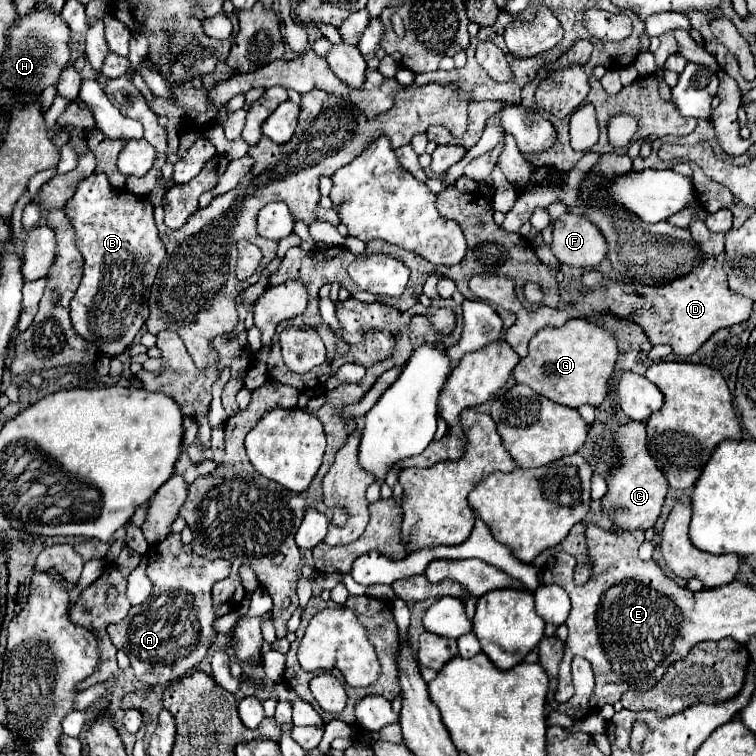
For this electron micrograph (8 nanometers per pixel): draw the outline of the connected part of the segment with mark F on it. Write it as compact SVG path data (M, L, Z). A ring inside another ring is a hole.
M563 214L553 224L551 252L561 264L569 266L597 266L607 256L607 242L603 234L583 216Z

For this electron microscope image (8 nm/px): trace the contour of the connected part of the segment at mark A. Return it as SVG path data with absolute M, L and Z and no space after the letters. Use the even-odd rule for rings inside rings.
M169 534L163 542L149 546L145 574L153 582L153 592L143 604L133 606L125 620L107 628L113 646L129 656L135 676L149 686L165 684L191 672L205 658L217 636L213 630L211 588L229 576L229 562L211 562L191 552L183 554L181 546L179 534Z

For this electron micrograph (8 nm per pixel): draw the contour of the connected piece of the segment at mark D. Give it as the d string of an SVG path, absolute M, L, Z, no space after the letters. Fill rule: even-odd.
M723 254L711 256L711 258L703 260L699 266L695 266L687 276L681 276L663 286L611 282L607 286L589 290L587 294L577 298L577 306L569 304L565 310L555 310L549 306L541 306L537 310L525 310L515 294L515 282L509 276L475 274L469 282L469 288L477 298L515 313L517 322L509 330L503 332L503 338L511 344L511 348L521 358L527 356L527 344L541 328L561 326L565 320L589 318L595 314L611 314L615 318L625 318L629 322L635 322L637 326L643 328L643 332L647 334L647 338L653 346L669 344L675 354L691 356L719 328L727 328L727 326L745 322L753 310L753 300L741 298L739 294L731 294L721 264L723 264Z

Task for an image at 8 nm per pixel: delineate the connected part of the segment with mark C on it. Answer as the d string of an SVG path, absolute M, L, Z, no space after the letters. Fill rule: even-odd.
M629 420L625 426L619 426L613 434L613 446L619 452L619 464L607 474L607 494L601 498L601 512L611 518L613 528L623 532L653 528L661 514L669 484L647 450L645 422Z

